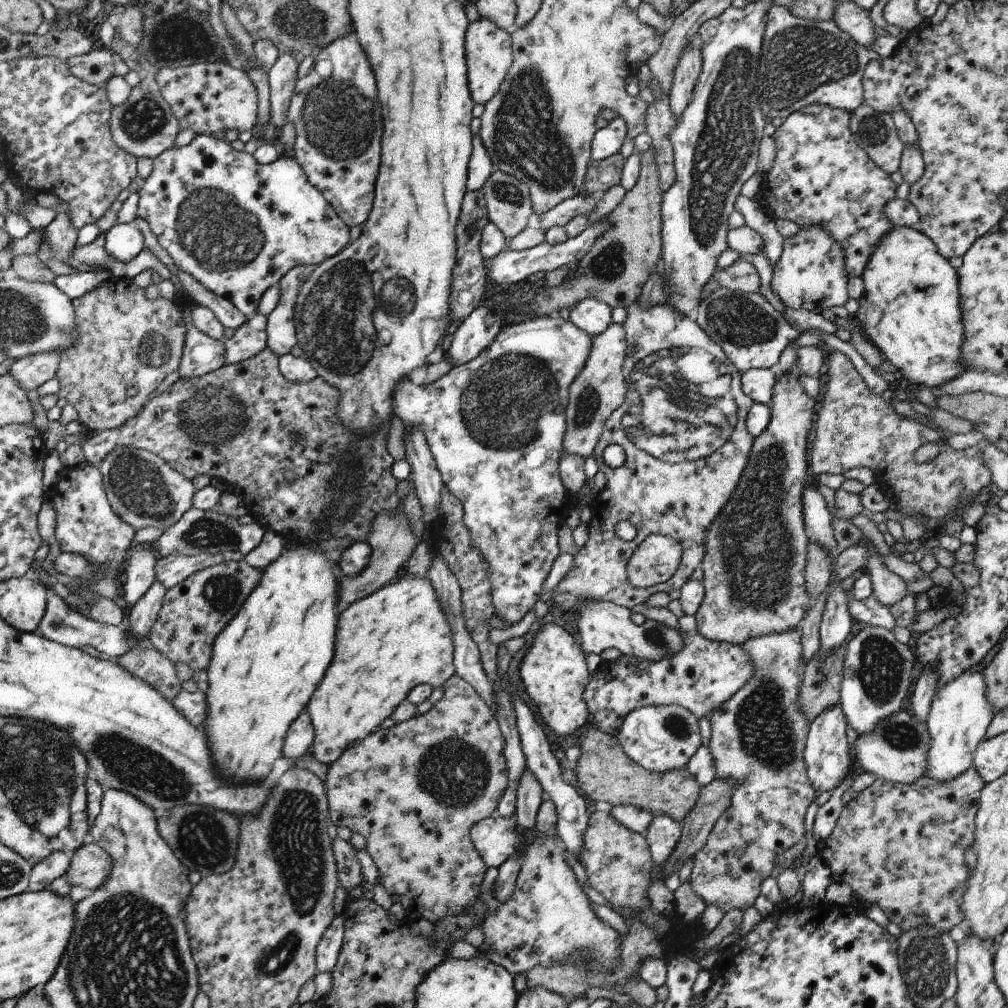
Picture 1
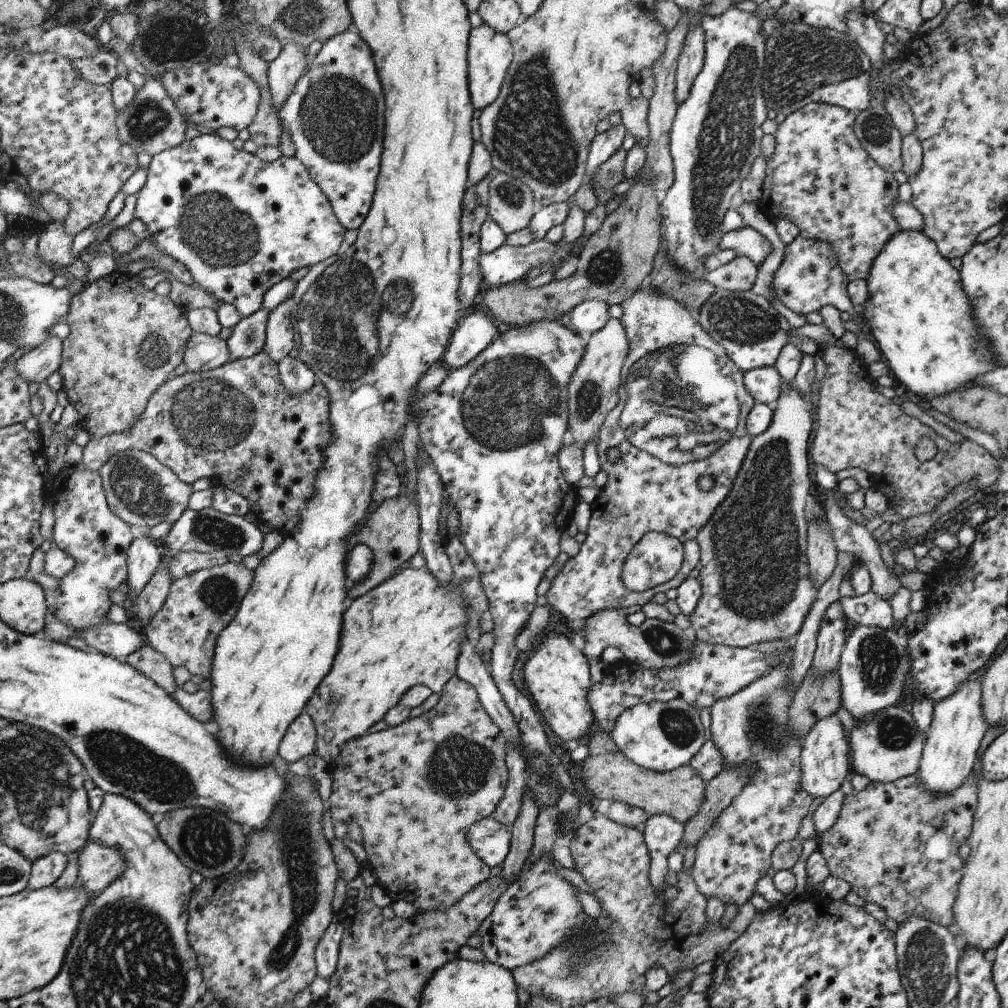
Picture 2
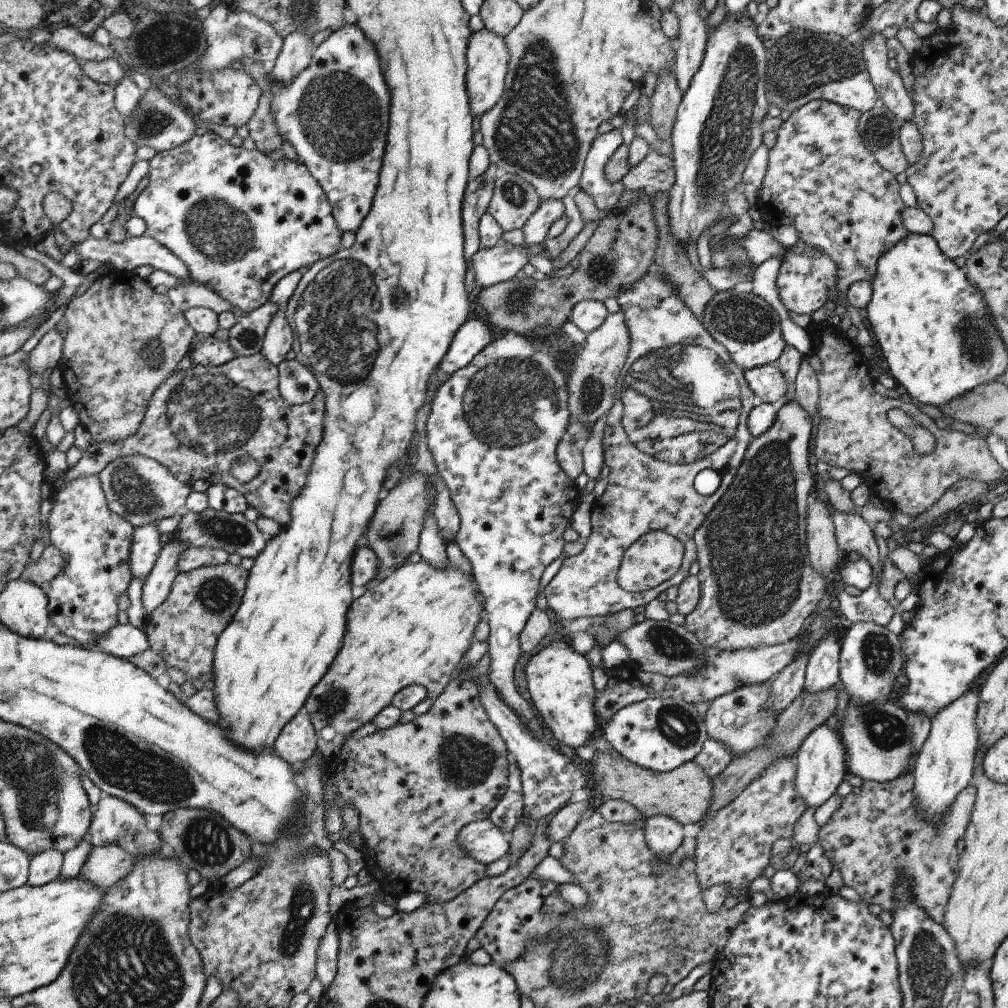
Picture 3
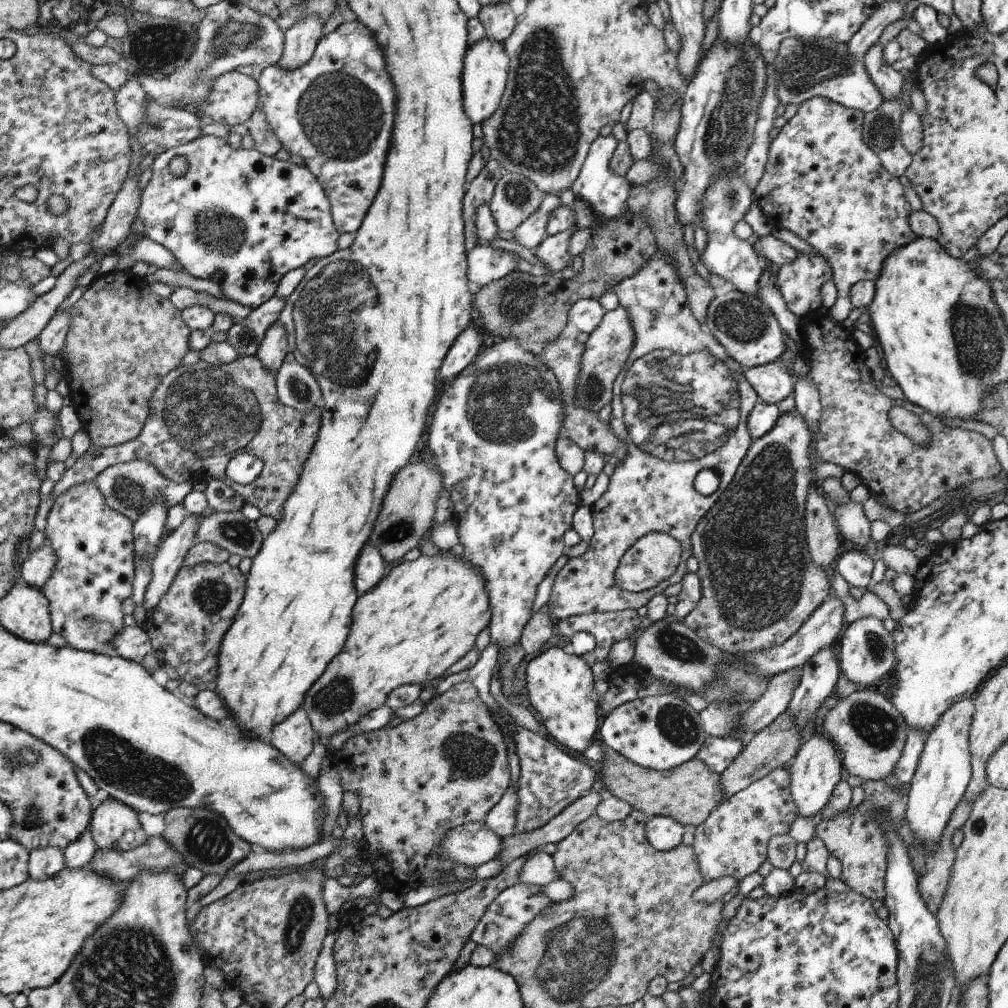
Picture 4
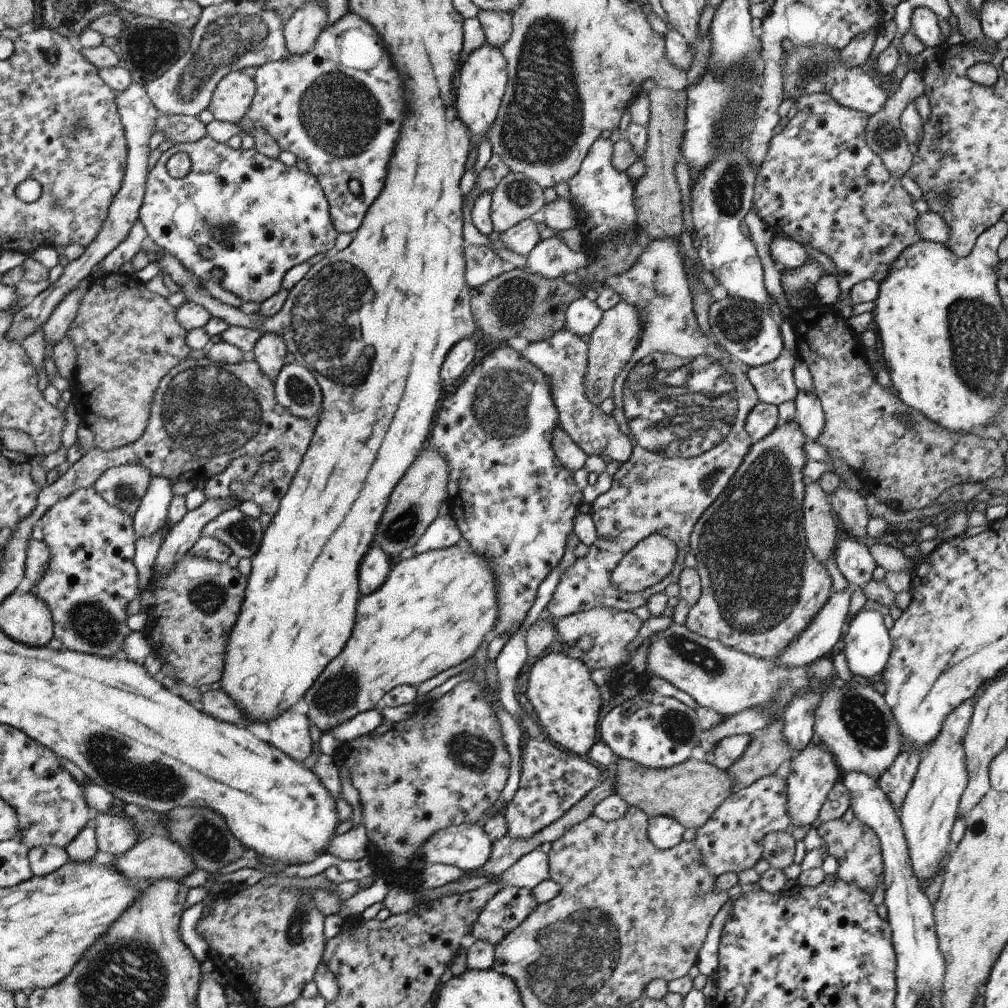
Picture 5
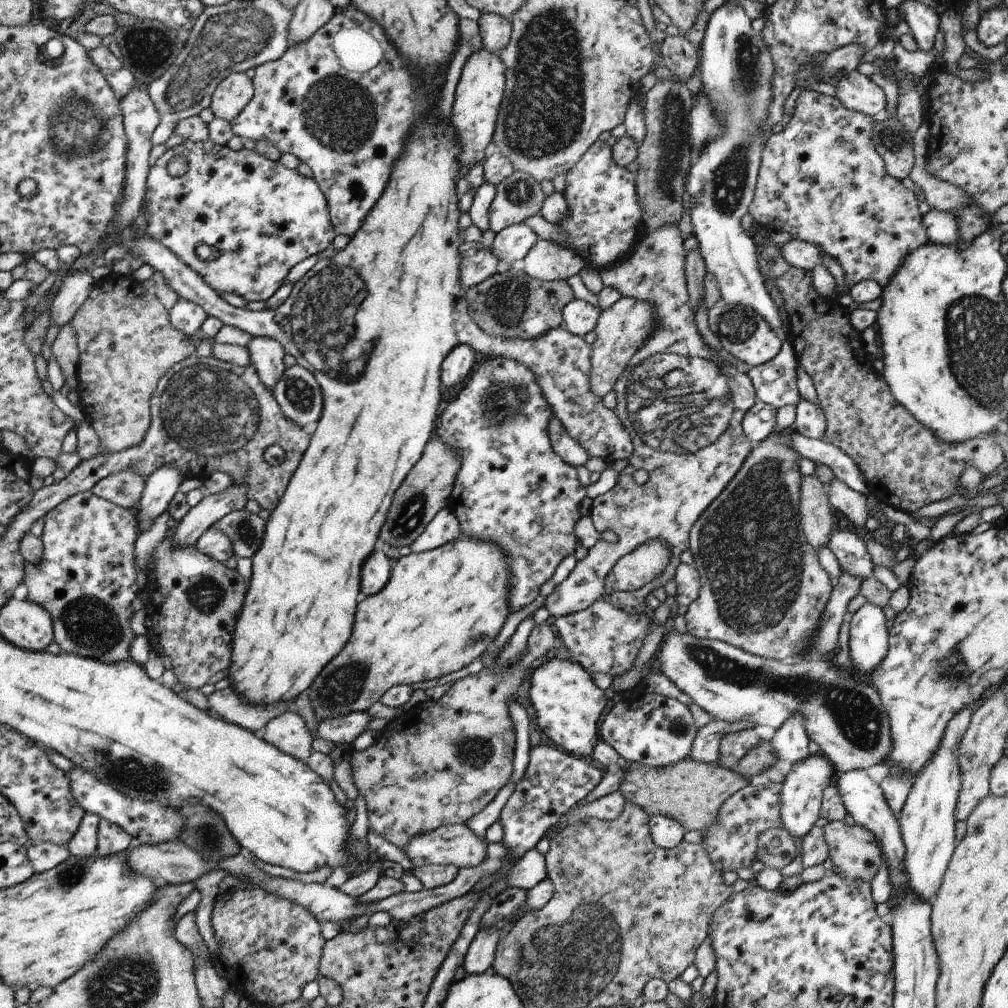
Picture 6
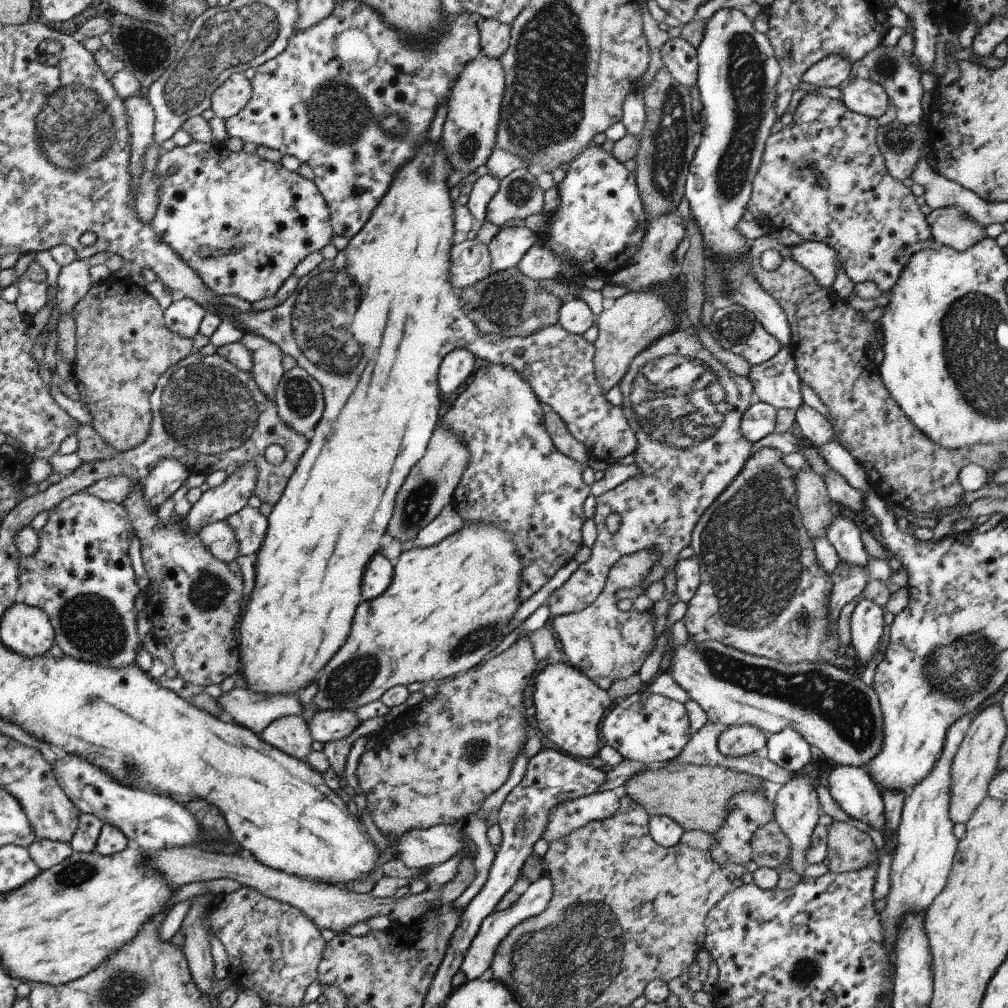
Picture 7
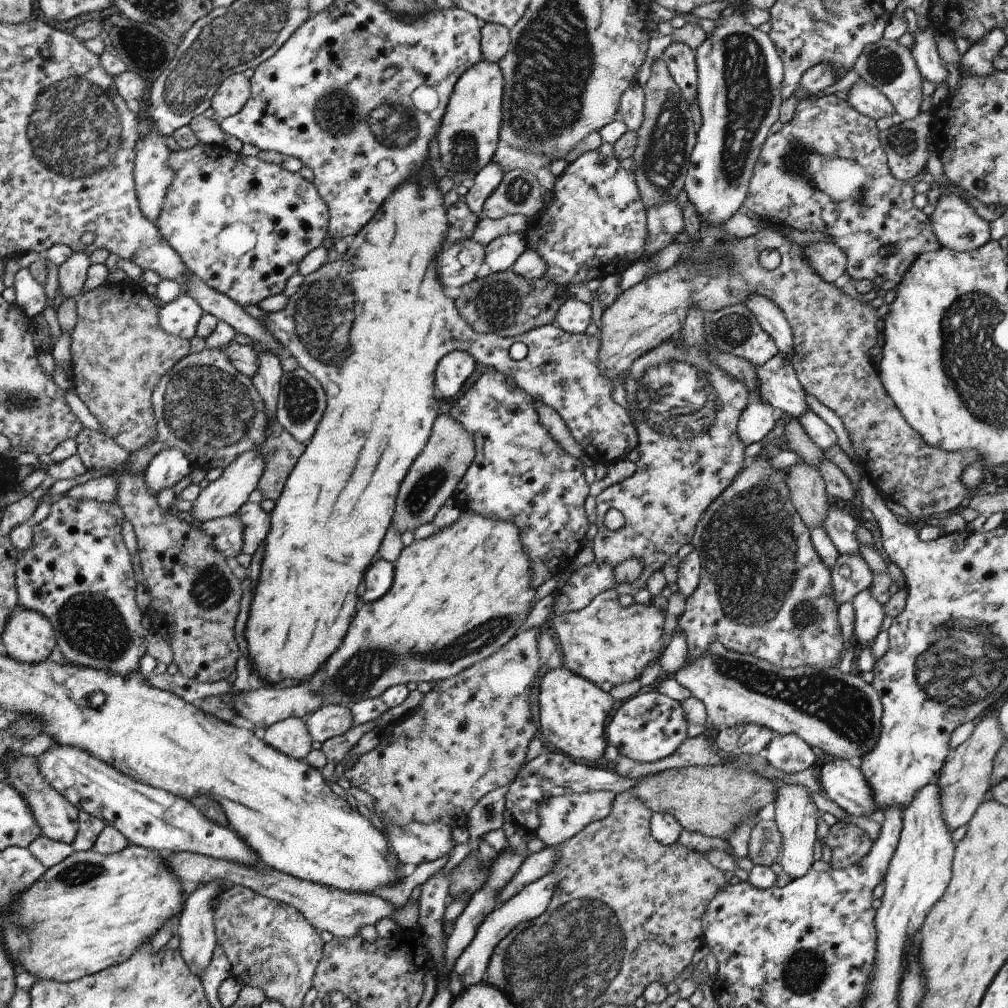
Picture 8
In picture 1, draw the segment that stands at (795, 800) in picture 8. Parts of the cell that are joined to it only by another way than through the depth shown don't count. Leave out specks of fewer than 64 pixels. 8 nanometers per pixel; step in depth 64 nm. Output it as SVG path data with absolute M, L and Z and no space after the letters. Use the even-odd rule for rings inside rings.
M839 705L826 708L818 718L814 718L809 724L803 756L806 765L806 778L812 784L814 792L820 791L819 794L822 794L834 790L845 780L852 759L847 728L847 719Z

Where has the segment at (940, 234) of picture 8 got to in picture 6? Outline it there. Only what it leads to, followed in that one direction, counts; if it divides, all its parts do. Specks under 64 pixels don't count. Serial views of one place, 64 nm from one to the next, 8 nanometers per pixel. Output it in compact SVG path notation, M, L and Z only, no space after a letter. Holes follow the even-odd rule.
M931 209L922 217L922 222L930 242L952 246L959 243L956 218L952 214Z

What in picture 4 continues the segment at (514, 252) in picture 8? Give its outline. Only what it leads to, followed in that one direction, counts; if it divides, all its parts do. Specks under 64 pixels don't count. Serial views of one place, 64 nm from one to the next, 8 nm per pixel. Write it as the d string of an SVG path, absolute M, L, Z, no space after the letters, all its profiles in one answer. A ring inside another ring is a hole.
M558 195L544 196L538 210L514 230L514 240L526 248L536 250L544 240L544 234L546 235L548 219L560 205L561 200Z

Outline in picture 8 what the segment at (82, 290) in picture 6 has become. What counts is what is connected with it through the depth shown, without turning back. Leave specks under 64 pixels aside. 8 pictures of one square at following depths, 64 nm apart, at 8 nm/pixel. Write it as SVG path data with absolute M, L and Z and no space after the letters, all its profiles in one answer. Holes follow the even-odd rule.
M72 252L72 256L59 267L60 294L64 298L83 294L82 288L90 266L90 256L86 252Z

